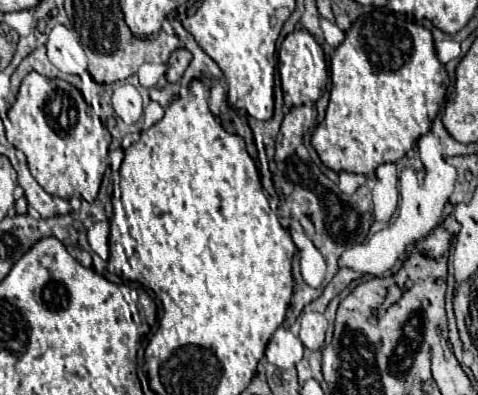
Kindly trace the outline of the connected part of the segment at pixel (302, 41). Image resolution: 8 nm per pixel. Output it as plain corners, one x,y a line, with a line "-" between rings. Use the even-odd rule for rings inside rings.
295,30
287,34
279,50
279,78
287,106
301,106
305,100
319,100
327,86
327,64
321,46
307,30

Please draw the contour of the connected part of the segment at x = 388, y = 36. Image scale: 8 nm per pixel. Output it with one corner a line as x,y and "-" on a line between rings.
373,6
363,8
361,18
353,22
351,30
345,34
345,40
335,48
329,62
329,72
331,96
327,116
313,132
311,144
327,168
335,172
357,172
367,178
375,176
375,168
379,164
397,162
403,158
419,136
431,130
431,122
439,112
451,84
435,54
431,32
413,20
407,20
403,14

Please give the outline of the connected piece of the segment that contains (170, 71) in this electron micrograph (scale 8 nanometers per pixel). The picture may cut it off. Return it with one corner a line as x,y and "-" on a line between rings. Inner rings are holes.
187,48
175,50
169,56
169,62
167,62
167,80
169,82
179,82
179,78
185,72
185,68
189,66
189,62
191,62
191,52

